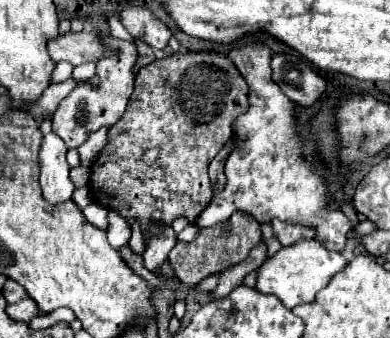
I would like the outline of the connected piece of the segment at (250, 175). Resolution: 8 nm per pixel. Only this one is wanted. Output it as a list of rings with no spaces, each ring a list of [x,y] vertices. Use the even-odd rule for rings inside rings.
[[[250,44],[230,50],[228,58],[236,64],[238,72],[248,82],[250,108],[234,122],[232,128],[236,148],[230,152],[224,164],[226,184],[222,192],[216,194],[208,208],[200,214],[196,226],[208,228],[222,224],[232,216],[232,212],[242,210],[254,216],[260,224],[278,218],[282,222],[308,226],[316,232],[314,240],[318,240],[322,246],[328,246],[328,250],[342,252],[346,234],[352,230],[352,222],[340,208],[328,208],[328,182],[316,174],[316,170],[306,162],[302,154],[304,142],[294,118],[296,104],[288,96],[284,96],[278,84],[272,80],[272,52],[262,44]]]

